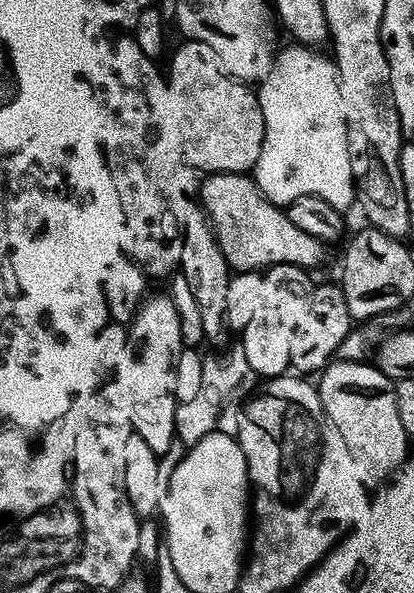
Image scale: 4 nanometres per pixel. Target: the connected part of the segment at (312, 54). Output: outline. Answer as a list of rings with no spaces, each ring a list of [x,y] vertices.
[[[289,43],[285,50],[275,57],[273,72],[260,82],[256,90],[257,102],[263,111],[263,147],[251,176],[261,193],[282,207],[289,206],[299,196],[319,196],[340,211],[354,204],[354,178],[348,158],[348,127],[343,115],[337,66],[321,51],[308,45]]]

